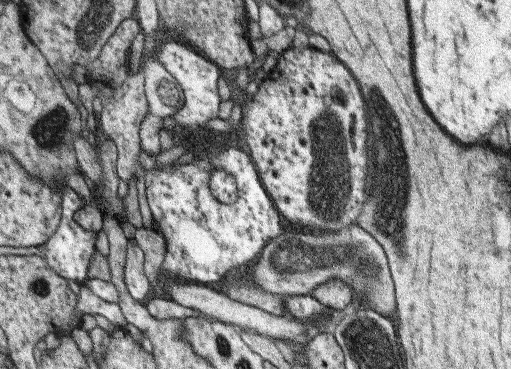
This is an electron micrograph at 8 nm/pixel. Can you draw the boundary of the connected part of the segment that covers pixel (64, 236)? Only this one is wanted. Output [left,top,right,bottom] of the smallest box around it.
[44,186,97,284]

